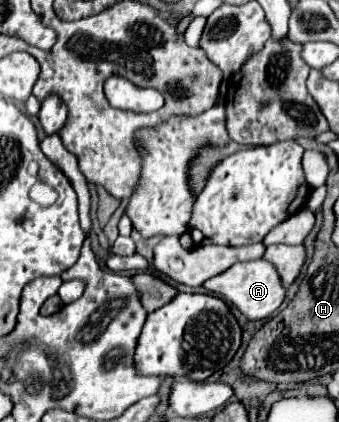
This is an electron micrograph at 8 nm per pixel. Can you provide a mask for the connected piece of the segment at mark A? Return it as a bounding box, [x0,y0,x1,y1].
[202,260,284,320]

